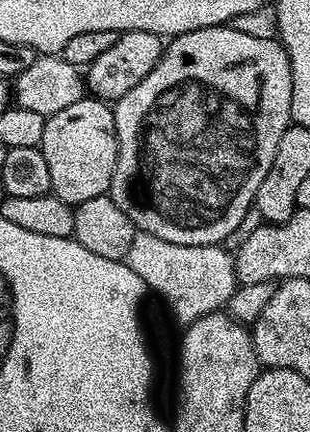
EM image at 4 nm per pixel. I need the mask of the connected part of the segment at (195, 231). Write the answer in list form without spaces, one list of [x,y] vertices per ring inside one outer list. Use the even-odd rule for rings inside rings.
[[[231,23],[201,27],[197,31],[179,33],[170,38],[164,44],[157,67],[153,67],[153,71],[149,71],[149,75],[145,75],[145,79],[141,79],[141,83],[133,87],[133,91],[129,91],[120,101],[114,102],[115,137],[119,141],[119,154],[109,196],[117,203],[117,207],[121,207],[121,211],[125,211],[125,215],[129,215],[136,230],[157,235],[157,239],[182,245],[218,245],[226,242],[225,239],[230,233],[238,231],[239,224],[247,217],[247,212],[252,212],[257,187],[261,187],[265,175],[269,175],[269,167],[273,167],[281,135],[285,135],[285,131],[292,124],[293,75],[289,55],[274,36],[258,37],[255,33],[246,33],[243,29],[234,29],[235,27]]]

